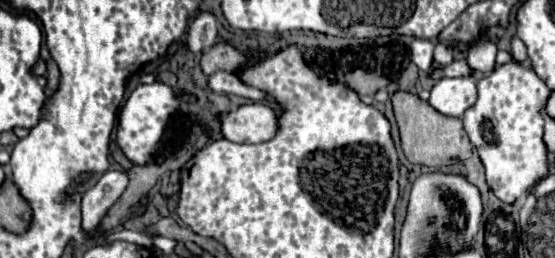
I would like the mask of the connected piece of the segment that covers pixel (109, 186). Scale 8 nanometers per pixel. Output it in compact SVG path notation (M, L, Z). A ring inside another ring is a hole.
M108 170L98 178L98 182L84 194L82 200L82 228L96 230L100 220L106 216L110 206L124 194L128 186L128 174L118 170Z

